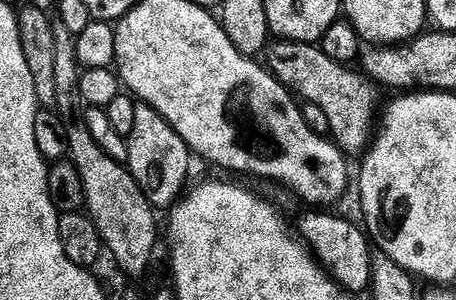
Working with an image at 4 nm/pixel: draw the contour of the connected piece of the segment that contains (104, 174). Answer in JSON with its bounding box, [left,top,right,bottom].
[54,28,157,278]

